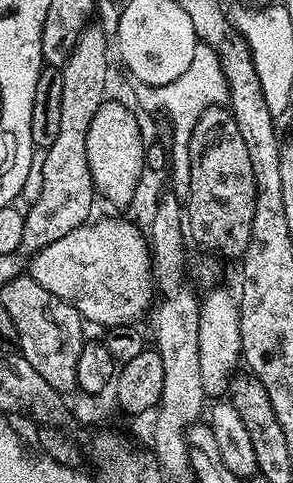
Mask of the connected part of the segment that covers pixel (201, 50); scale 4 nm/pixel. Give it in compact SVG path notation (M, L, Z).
M199 45L194 50L194 59L187 66L186 73L176 81L161 87L145 86L140 95L140 103L148 111L161 111L172 126L172 143L170 142L170 172L172 179L180 185L190 181L190 137L198 117L208 107L224 105L228 102L228 82L220 68L220 58L207 45Z

